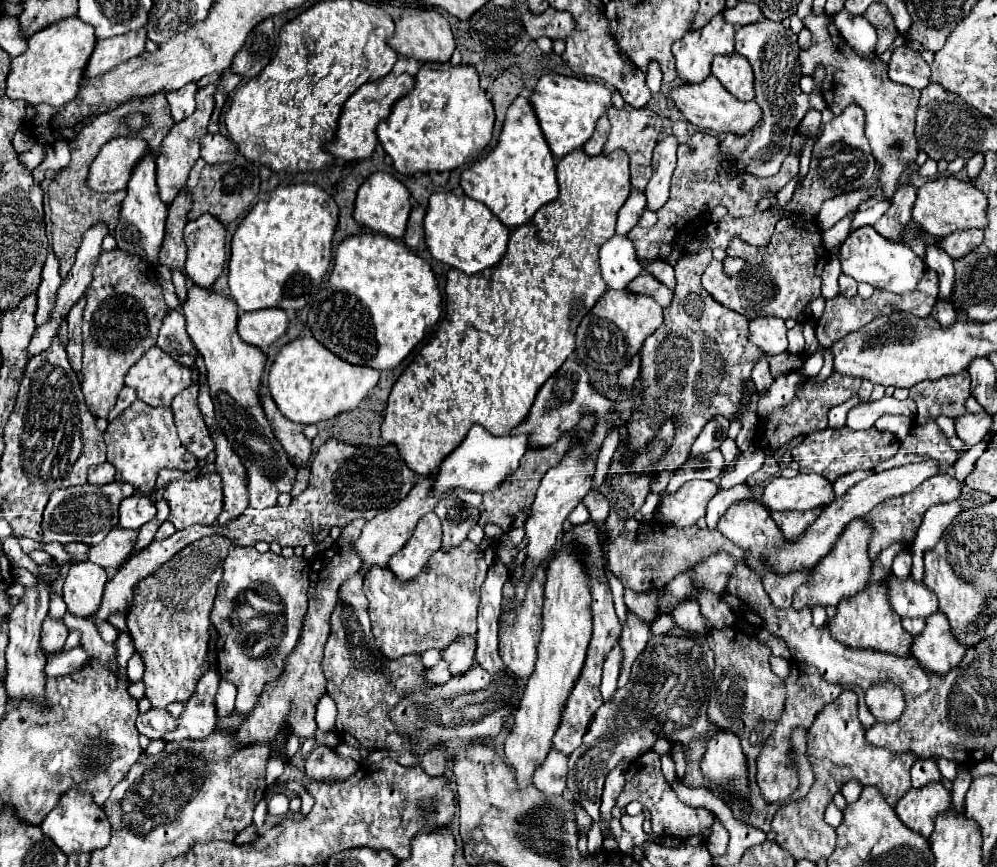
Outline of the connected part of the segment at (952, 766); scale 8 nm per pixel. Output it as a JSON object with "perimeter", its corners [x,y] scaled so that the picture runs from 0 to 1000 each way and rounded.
{"perimeter":[[[938,873],[938,878],[940,878],[940,882],[942,882],[948,899],[958,899],[960,896],[960,880],[952,880],[952,878],[942,875],[942,873]]]}

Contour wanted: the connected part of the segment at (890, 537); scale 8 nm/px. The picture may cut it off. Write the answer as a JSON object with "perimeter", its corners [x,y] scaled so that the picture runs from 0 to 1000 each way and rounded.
{"perimeter":[[[936,548],[936,550],[932,550],[932,555],[926,555],[920,564],[916,564],[916,569],[896,573],[896,576],[886,578],[884,582],[876,585],[874,592],[868,594],[868,603],[876,610],[876,617],[874,617],[872,631],[870,631],[874,647],[880,647],[882,638],[886,633],[890,633],[894,626],[908,626],[908,631],[912,633],[916,622],[918,622],[918,617],[920,617],[920,610],[922,610],[922,606],[926,601],[928,589],[934,582],[956,578],[962,571],[962,566],[964,566],[964,562],[954,548]]]}

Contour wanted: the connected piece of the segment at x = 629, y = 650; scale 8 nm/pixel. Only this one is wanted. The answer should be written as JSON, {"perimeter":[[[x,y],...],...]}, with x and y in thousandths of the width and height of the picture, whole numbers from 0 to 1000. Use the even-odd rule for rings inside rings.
{"perimeter":[[[629,707],[629,719],[625,721],[623,739],[621,739],[621,744],[625,749],[625,767],[623,767],[623,779],[621,779],[621,792],[629,790],[633,767],[643,755],[643,751],[647,749],[651,735],[653,735],[651,725],[653,725],[651,719],[645,719],[635,707]]]}

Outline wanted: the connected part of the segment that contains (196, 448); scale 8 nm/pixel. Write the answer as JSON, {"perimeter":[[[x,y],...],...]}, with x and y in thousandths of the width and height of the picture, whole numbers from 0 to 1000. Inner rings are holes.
{"perimeter":[[[194,442],[174,460],[172,472],[176,479],[180,506],[198,529],[206,529],[212,522],[212,502],[199,469],[199,454],[200,444]]]}

